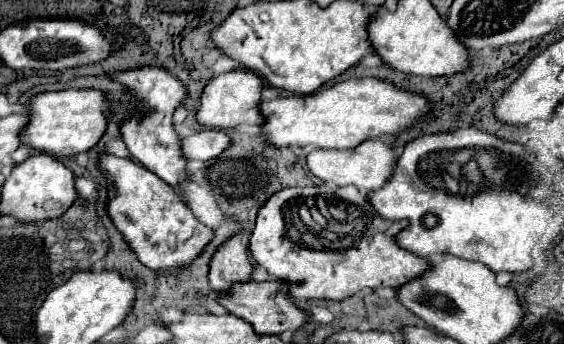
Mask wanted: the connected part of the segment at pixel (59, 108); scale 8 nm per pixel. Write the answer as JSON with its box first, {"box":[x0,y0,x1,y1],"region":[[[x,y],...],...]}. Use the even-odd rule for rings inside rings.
{"box":[20,89,106,157],"region":[[[94,89],[38,93],[30,97],[26,115],[30,119],[20,131],[22,145],[58,157],[70,157],[94,147],[106,129],[106,103],[102,99],[102,93]]]}

